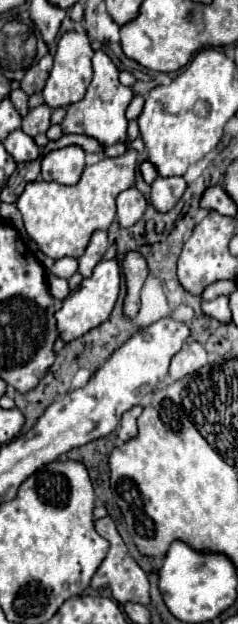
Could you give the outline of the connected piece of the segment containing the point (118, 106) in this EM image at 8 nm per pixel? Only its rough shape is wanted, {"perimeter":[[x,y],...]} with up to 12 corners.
{"perimeter":[[103,51],[93,55],[93,81],[73,103],[63,133],[103,147],[127,139],[131,87]]}

